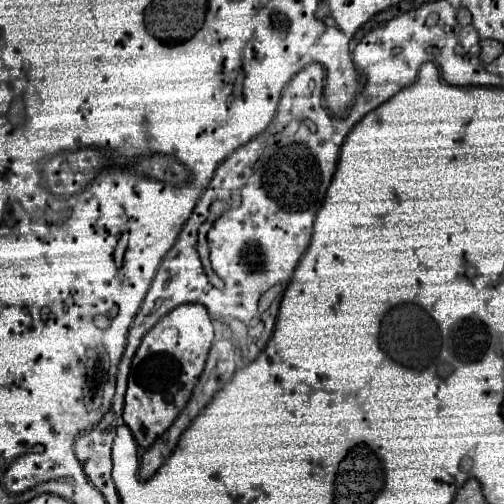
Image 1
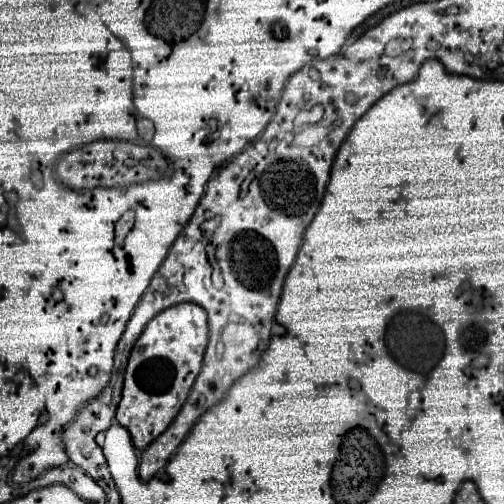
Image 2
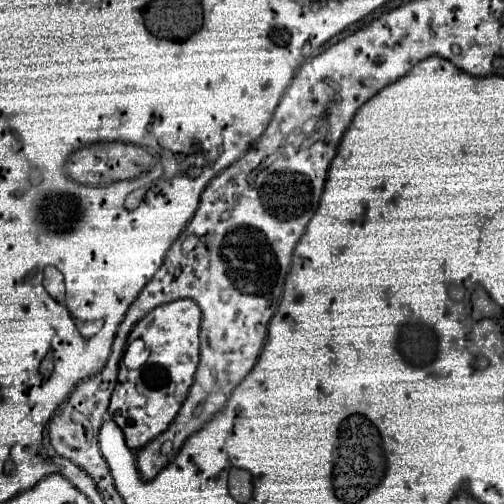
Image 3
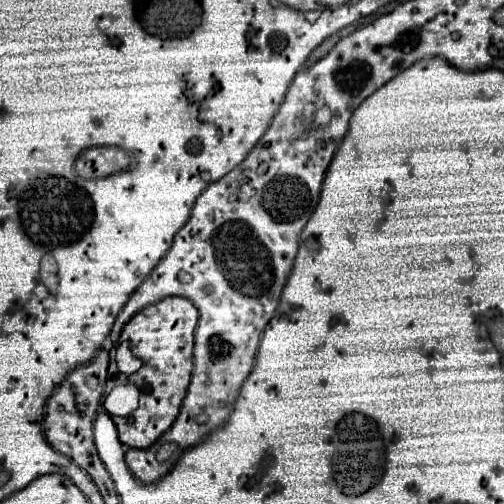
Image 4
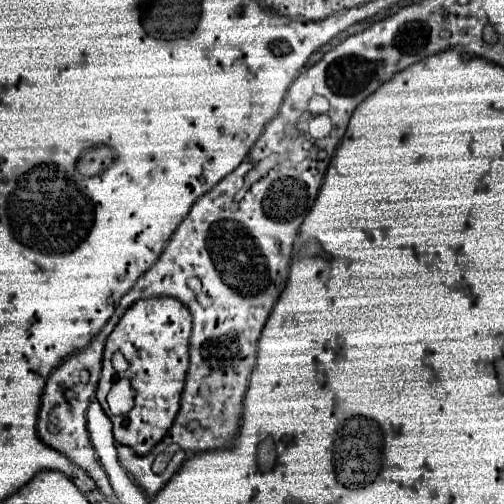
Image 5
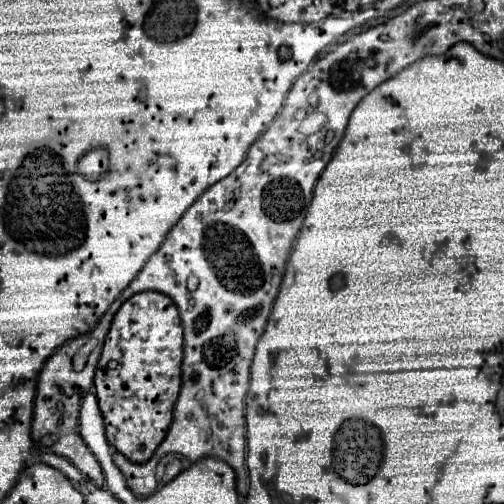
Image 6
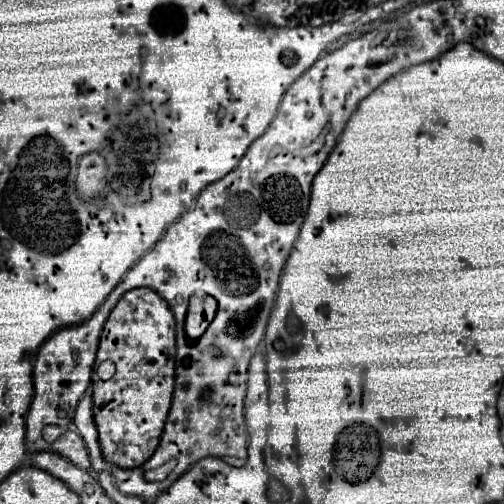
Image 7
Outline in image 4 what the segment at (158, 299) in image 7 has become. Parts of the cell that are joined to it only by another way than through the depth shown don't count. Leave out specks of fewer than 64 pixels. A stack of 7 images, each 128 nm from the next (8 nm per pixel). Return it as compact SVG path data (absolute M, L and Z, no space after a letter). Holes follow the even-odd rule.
M164 298L158 304L152 304L148 308L144 308L142 312L138 312L122 330L120 340L130 340L132 342L132 354L142 358L142 368L130 376L124 376L118 372L118 368L112 364L110 366L110 378L108 378L108 386L106 392L110 392L114 386L118 384L134 384L140 390L140 406L138 410L134 410L132 414L124 416L124 418L116 418L114 416L114 424L118 428L118 436L122 440L122 444L126 444L128 448L150 448L176 420L178 412L180 412L180 404L186 396L188 384L190 384L190 372L192 372L192 346L194 346L194 328L198 322L198 310L196 306L186 300L186 298Z

